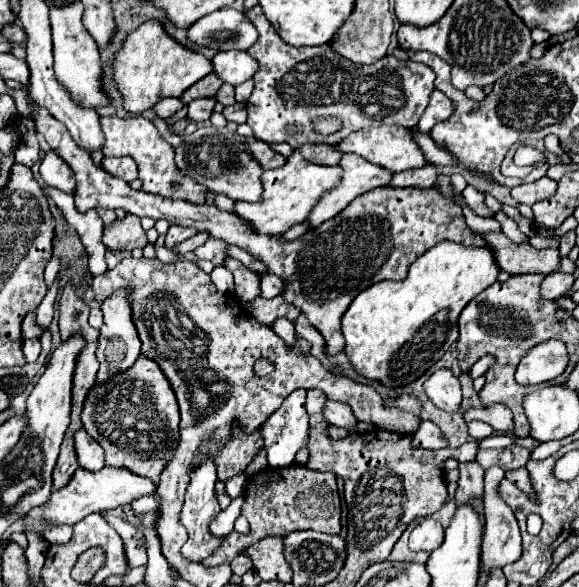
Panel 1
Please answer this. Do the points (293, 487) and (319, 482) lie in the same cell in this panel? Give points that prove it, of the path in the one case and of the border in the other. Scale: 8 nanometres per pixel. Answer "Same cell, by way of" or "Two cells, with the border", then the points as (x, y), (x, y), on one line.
Same cell, by way of (306, 485)

